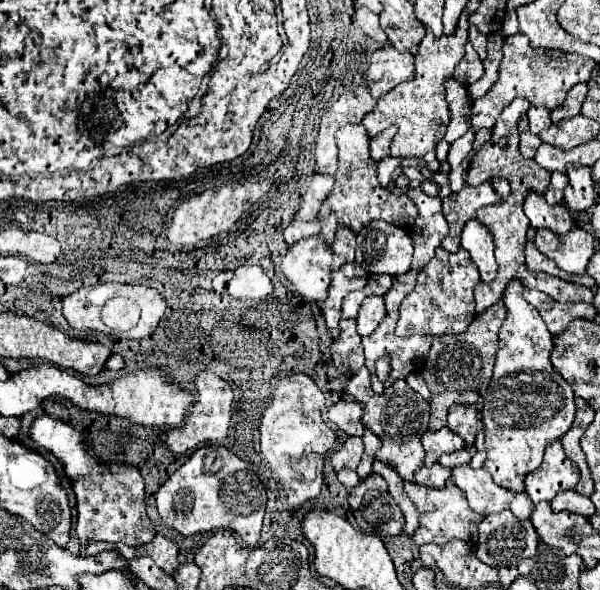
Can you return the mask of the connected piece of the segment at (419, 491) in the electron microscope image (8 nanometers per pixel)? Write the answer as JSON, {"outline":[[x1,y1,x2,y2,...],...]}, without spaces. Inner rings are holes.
{"outline":[[448,480,442,490,434,490,434,488,426,488,426,486,420,486,420,484,404,482,404,490,406,490,406,494,410,496,410,500,414,502,414,506,420,512,420,526,416,528,416,532,412,536,416,546,424,546,428,542,436,542,436,544,444,546,452,538,468,540,473,544,477,543,478,522,482,520,482,516,476,514,474,510,470,510,464,492,452,480]]}

